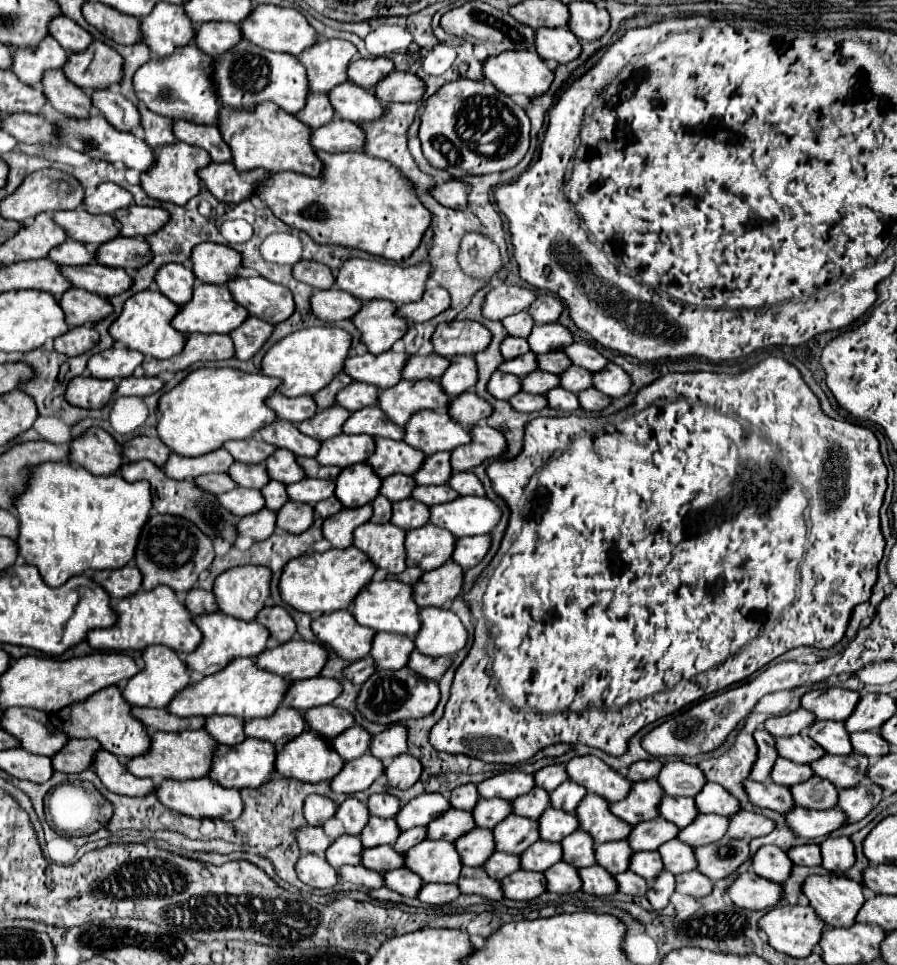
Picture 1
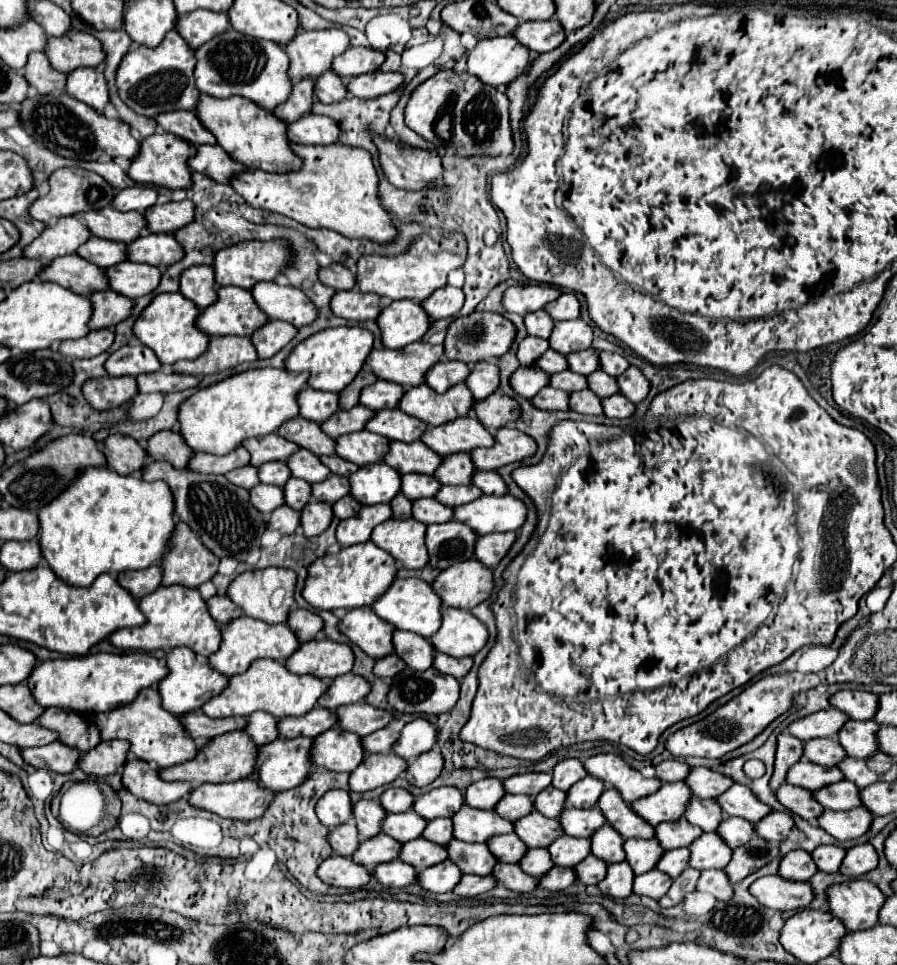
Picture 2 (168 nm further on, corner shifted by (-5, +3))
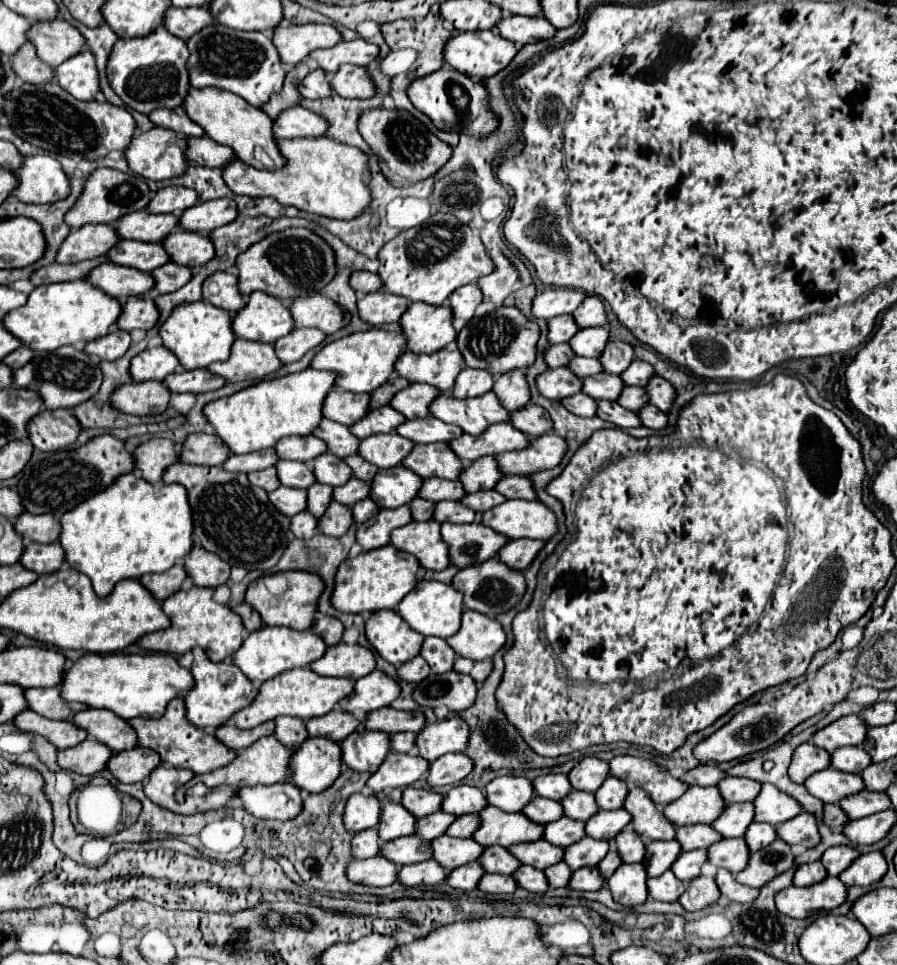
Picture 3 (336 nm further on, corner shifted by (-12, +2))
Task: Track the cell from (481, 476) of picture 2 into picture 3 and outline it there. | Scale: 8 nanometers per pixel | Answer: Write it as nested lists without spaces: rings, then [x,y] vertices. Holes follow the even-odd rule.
[[[505,476],[501,478],[501,482],[497,482],[495,490],[505,498],[525,498],[525,500],[535,498],[531,480],[527,476]]]

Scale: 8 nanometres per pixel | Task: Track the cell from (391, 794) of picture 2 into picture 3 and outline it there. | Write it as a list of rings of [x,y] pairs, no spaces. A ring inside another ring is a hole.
[[[405,788],[403,796],[401,796],[401,804],[405,806],[405,810],[409,810],[415,818],[433,814],[441,808],[441,794],[433,792],[433,790],[417,790],[417,788]]]

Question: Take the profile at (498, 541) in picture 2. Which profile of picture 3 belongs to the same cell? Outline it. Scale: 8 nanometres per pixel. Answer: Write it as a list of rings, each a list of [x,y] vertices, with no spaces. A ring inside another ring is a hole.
[[[517,538],[517,540],[509,540],[505,544],[505,550],[501,550],[501,554],[497,554],[497,558],[507,564],[511,570],[525,570],[531,560],[537,556],[537,552],[543,548],[545,542],[539,540],[531,540],[531,538]]]

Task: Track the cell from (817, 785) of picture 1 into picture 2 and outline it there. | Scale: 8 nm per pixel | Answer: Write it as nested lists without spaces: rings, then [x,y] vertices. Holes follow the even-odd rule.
[[[846,779],[840,781],[838,785],[820,789],[820,793],[814,793],[814,799],[824,809],[832,809],[832,811],[848,811],[848,809],[856,809],[862,805],[860,789]]]

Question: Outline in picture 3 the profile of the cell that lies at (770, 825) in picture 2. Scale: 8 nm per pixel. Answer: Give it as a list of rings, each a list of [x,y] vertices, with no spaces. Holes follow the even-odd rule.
[[[801,812],[797,818],[791,818],[777,826],[777,838],[781,838],[787,844],[803,844],[805,848],[813,848],[819,844],[821,836],[817,830],[817,822],[813,814]]]

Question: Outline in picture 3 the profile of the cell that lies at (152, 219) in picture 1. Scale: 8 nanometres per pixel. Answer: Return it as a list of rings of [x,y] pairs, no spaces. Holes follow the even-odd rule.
[[[215,198],[215,200],[199,202],[197,206],[191,206],[189,210],[183,210],[179,228],[189,230],[189,232],[207,234],[213,228],[219,228],[219,226],[235,220],[235,216],[237,216],[237,210],[235,210],[233,200]]]

